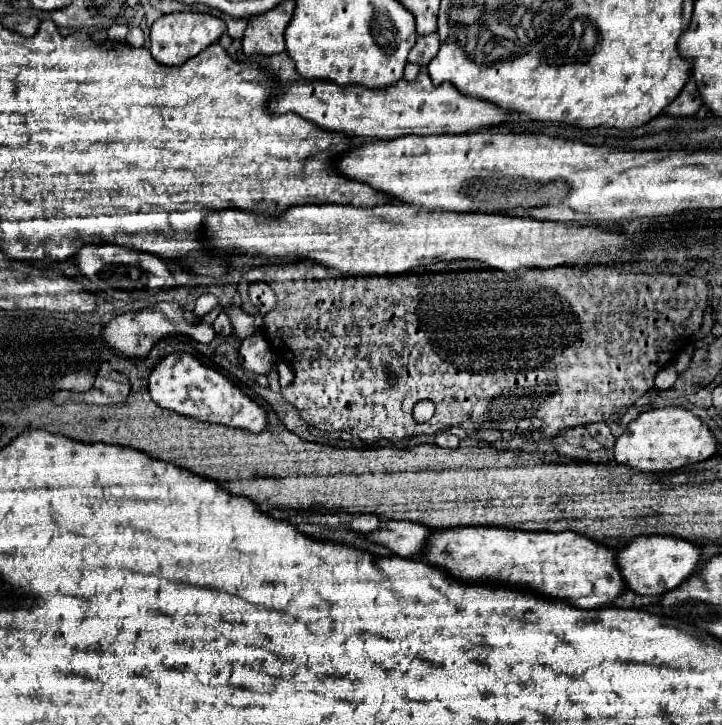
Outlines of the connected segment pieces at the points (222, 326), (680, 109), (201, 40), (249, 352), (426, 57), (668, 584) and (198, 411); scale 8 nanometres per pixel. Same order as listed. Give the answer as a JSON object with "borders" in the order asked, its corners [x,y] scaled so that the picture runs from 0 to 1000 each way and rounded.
{"borders":[[[[306,430],[306,433],[301,436],[301,441],[295,444],[295,455],[298,455],[301,461],[309,461],[309,463],[317,463],[317,461],[320,461],[320,444],[317,444],[317,436],[314,436],[312,430]]],[[[954,108],[940,132],[921,149],[921,157],[927,160],[957,160],[971,149],[971,135],[963,119],[963,110]]],[[[242,17],[229,19],[220,28],[212,30],[209,47],[206,47],[206,69],[212,80],[220,88],[229,91],[248,91],[256,83],[273,77],[281,66],[303,58],[303,52],[312,47],[312,30],[306,25],[298,25],[292,19],[276,19],[276,17]]],[[[353,458],[350,463],[337,469],[331,480],[331,497],[348,516],[370,516],[375,508],[381,508],[381,491],[361,458]]],[[[605,47],[580,50],[578,61],[566,72],[566,86],[575,86],[580,91],[591,91],[591,86],[605,74],[605,69],[608,69],[608,50]]],[[[885,739],[855,764],[855,775],[871,814],[893,822],[916,822],[943,808],[968,783],[971,756],[935,739]]],[[[240,486],[212,505],[206,519],[206,541],[220,560],[278,582],[312,585],[348,596],[361,596],[373,588],[373,571],[367,563],[339,546],[337,538],[325,532],[317,521],[284,505],[276,494],[259,486]]]]}

